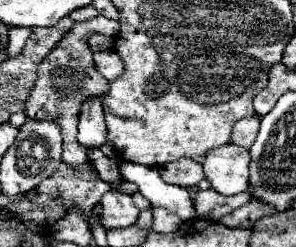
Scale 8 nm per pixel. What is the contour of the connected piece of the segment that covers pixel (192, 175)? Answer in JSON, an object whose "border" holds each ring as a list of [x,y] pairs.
{"border":[[[182,158],[182,160],[176,160],[176,162],[162,166],[160,176],[168,184],[192,188],[192,186],[198,186],[204,180],[204,170],[202,170],[202,164],[188,160],[188,158]]]}

